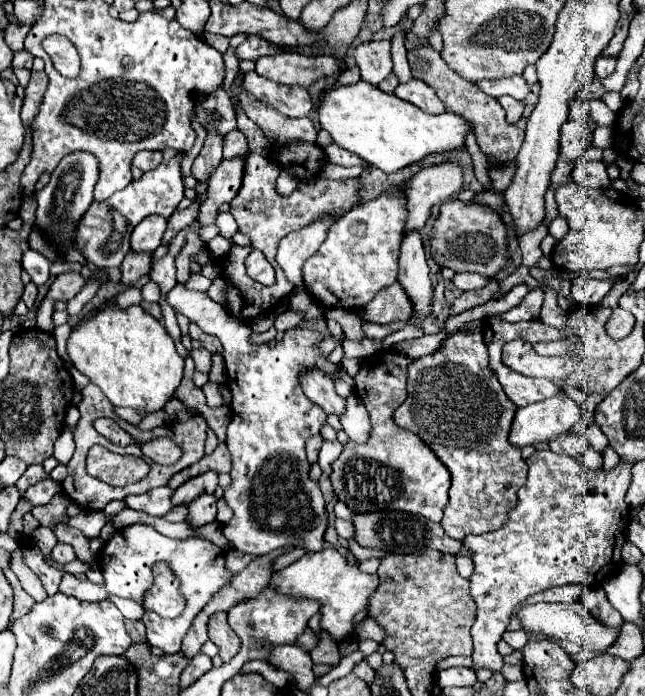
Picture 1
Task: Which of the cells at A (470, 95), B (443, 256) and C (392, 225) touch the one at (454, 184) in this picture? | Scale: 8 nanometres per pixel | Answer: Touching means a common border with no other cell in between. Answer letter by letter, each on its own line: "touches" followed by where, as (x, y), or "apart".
A: apart
B: touches (446, 200)
C: touches (406, 209)

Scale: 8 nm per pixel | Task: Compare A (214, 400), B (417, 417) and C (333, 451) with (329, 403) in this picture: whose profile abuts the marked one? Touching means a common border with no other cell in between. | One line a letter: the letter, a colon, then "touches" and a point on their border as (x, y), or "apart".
A: apart
B: apart
C: apart

